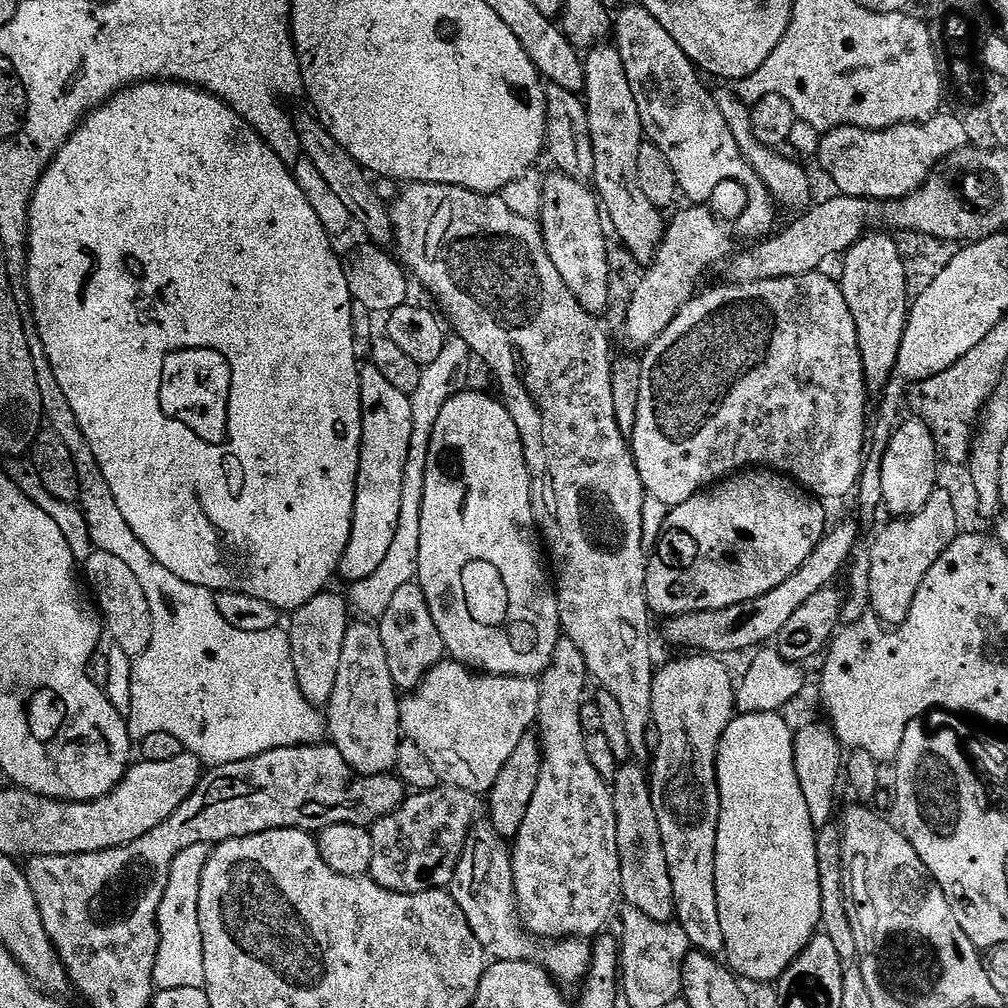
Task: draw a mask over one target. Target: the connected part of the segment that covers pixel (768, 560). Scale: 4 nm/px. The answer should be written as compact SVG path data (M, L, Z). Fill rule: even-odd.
M741 470L727 478L721 479L720 484L713 483L696 493L686 502L671 509L664 520L664 529L660 532L660 541L656 544L656 553L651 553L644 570L644 602L649 609L652 608L660 618L681 616L702 610L722 610L726 606L738 606L742 602L750 602L786 582L810 558L810 554L819 546L826 535L824 528L824 508L819 499L811 492L800 487L795 480L771 470Z

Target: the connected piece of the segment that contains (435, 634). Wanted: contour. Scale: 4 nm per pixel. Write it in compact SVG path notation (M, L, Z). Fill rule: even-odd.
M411 582L402 585L390 600L389 608L378 620L380 629L380 641L388 655L388 665L392 671L392 683L401 689L408 690L413 687L412 680L412 656L421 656L425 665L431 666L437 663L442 652L442 641L437 621L432 621L432 612L428 609L428 600L421 585Z

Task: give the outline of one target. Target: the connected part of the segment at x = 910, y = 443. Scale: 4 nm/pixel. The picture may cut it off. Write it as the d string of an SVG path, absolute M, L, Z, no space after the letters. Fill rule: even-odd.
M918 418L905 419L897 428L896 432L889 439L889 445L886 446L885 456L882 458L881 482L882 482L882 508L889 512L889 517L903 518L912 516L930 498L930 494L936 491L938 481L936 481L936 456L938 458L938 449L934 436L927 425Z

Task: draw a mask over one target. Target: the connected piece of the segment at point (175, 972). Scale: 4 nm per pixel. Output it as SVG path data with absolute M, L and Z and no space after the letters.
M199 844L182 850L182 854L178 854L178 858L174 858L172 863L168 874L168 889L164 891L158 915L160 946L156 950L156 965L152 971L157 989L204 987L204 947L198 914L202 900L200 875L209 855L209 845Z

